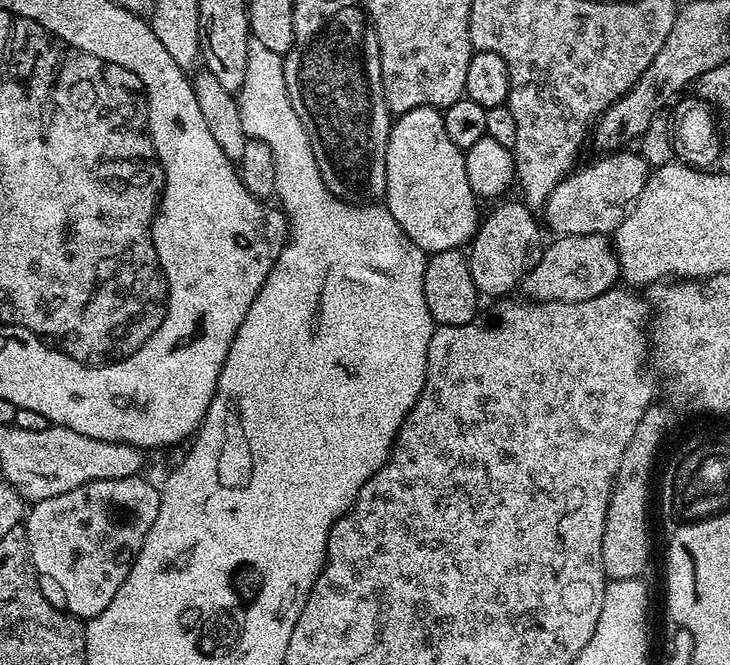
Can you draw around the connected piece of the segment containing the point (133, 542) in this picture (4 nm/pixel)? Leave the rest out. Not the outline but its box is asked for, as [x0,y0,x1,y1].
[26,478,160,622]

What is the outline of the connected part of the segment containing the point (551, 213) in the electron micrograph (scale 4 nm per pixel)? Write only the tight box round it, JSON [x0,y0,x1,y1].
[542,150,650,237]

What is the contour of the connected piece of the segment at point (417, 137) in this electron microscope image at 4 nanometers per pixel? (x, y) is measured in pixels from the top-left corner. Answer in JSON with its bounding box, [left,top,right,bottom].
[382,108,482,254]

